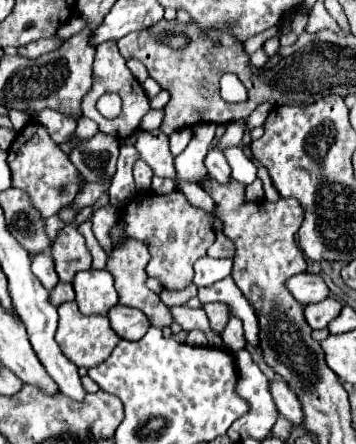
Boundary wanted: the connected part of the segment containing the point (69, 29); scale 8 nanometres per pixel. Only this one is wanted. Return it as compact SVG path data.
M72 17L72 21L68 21L62 29L58 29L58 37L72 37L72 35L76 35L76 33L80 33L82 31L82 27L84 25L88 25L82 17Z

